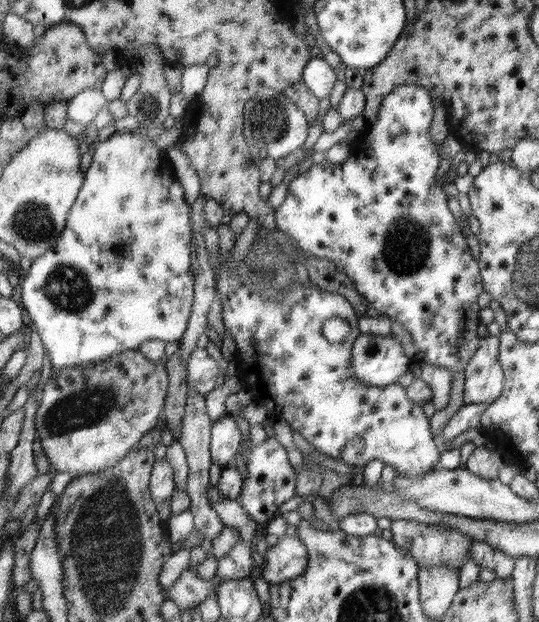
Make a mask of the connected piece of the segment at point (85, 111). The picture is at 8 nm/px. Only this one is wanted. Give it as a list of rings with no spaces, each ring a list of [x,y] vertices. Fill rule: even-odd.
[[[87,88],[82,90],[67,102],[67,120],[73,120],[83,126],[88,126],[95,116],[103,110],[108,100],[99,88]]]

